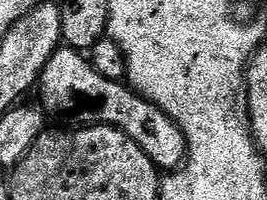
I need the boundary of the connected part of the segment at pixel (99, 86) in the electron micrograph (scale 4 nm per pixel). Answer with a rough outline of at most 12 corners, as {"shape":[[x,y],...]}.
{"shape":[[63,45],[37,84],[48,114],[122,129],[161,171],[189,143],[157,105]]}

